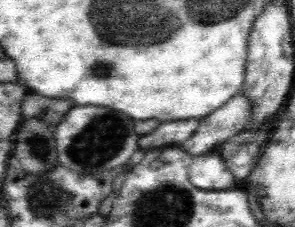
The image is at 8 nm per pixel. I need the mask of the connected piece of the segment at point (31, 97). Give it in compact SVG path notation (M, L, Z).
M28 93L22 101L20 111L25 119L38 117L48 125L55 125L65 116L64 113L68 113L68 109L73 107L70 100L52 100L38 93Z

